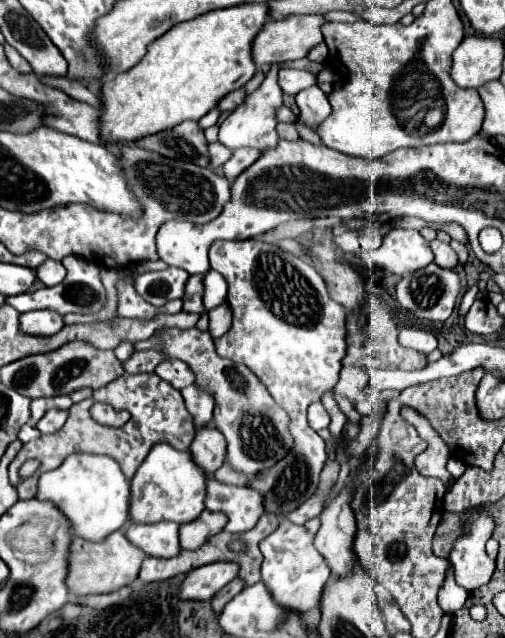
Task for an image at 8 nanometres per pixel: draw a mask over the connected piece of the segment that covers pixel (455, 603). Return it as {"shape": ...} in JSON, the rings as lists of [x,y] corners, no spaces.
{"shape":[[[449,573],[449,577],[445,579],[445,583],[443,583],[441,591],[439,591],[439,605],[441,605],[441,609],[445,609],[445,613],[453,613],[453,611],[463,607],[467,595],[469,593],[455,583],[453,573]]]}

